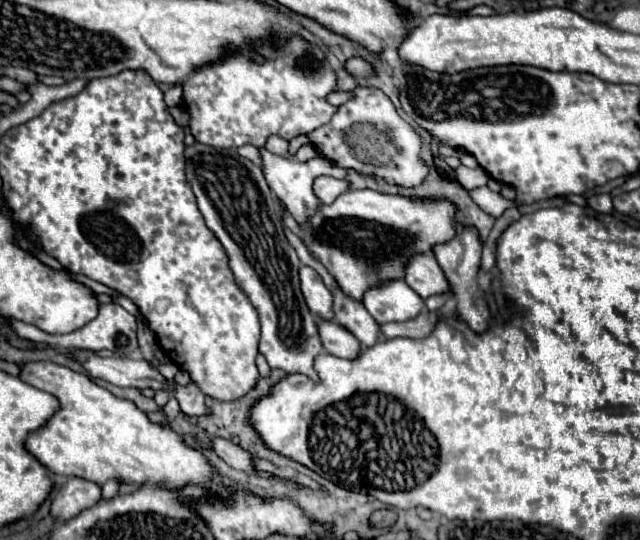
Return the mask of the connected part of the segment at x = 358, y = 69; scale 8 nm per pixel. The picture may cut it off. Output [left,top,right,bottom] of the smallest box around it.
[345,58,371,76]

